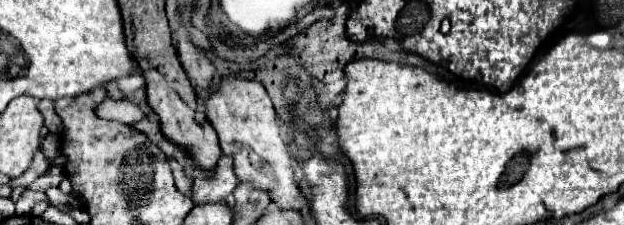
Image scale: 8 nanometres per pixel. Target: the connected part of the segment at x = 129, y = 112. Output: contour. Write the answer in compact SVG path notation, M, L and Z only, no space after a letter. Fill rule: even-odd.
M105 98L105 102L101 102L97 106L97 116L105 118L105 120L115 120L121 124L131 124L143 118L143 112L139 106L127 102L127 100L111 100Z

